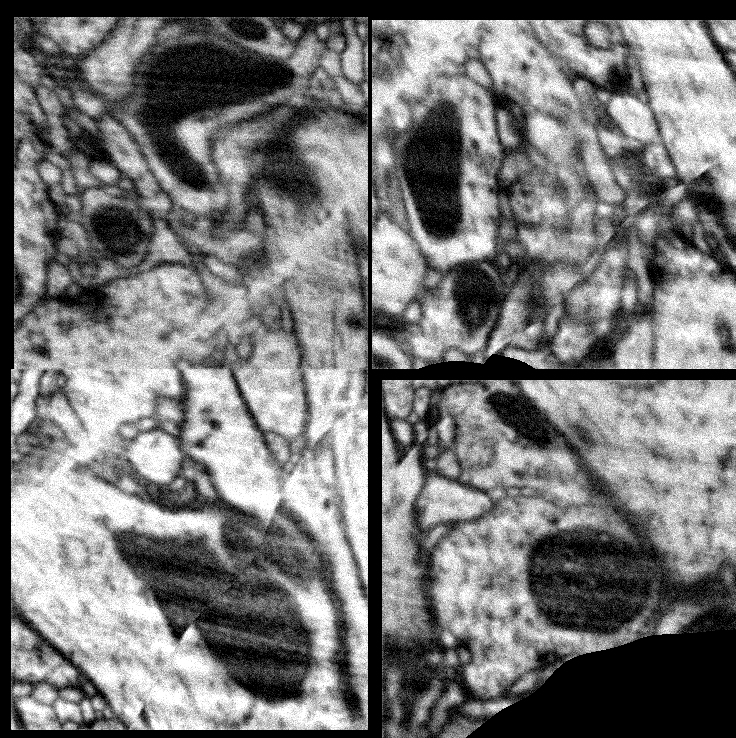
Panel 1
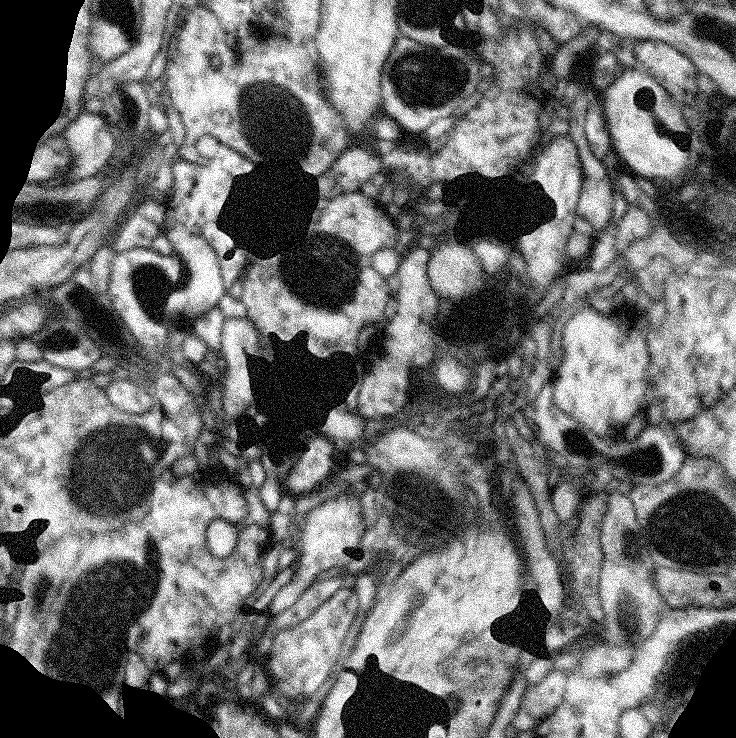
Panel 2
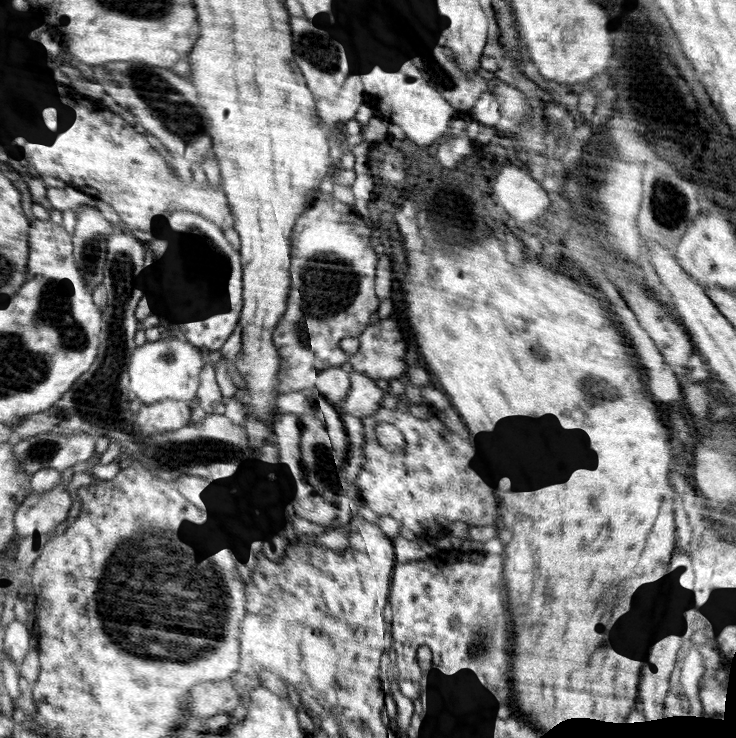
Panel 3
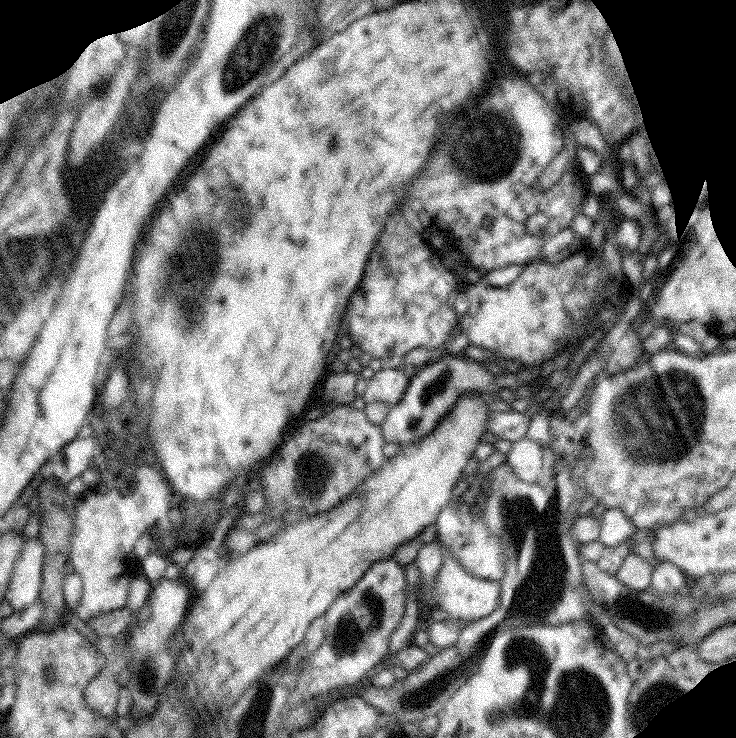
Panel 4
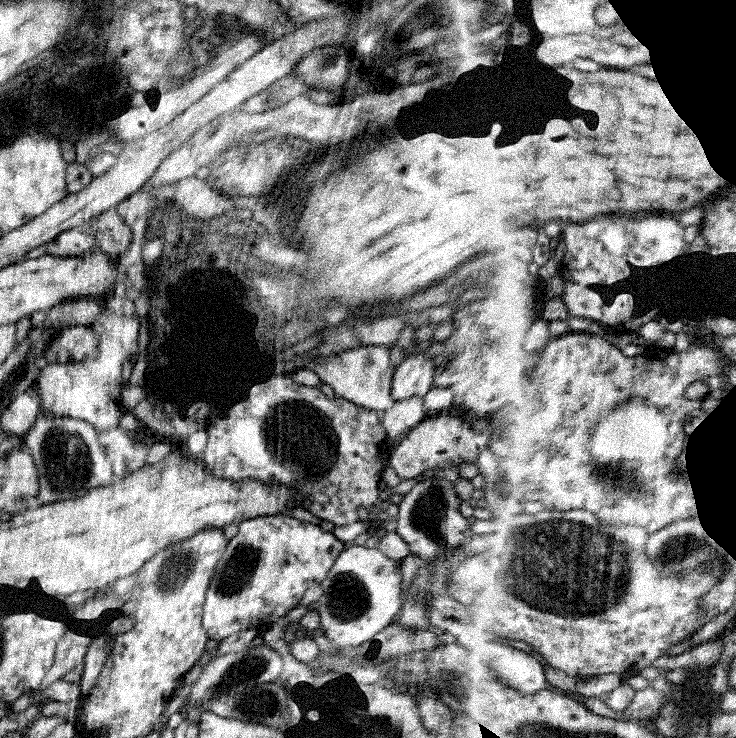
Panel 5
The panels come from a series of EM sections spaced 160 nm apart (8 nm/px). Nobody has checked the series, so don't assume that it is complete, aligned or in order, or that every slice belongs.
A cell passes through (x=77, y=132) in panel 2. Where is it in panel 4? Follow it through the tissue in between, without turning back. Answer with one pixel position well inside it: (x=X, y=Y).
(x=563, y=690)

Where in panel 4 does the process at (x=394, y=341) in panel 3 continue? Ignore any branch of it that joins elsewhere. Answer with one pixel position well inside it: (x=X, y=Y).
(x=339, y=387)

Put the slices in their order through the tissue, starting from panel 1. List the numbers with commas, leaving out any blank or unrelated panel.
1, 4, 3, 5, 2

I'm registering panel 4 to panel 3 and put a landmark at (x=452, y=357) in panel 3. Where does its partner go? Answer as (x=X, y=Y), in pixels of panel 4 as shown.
(x=302, y=340)

